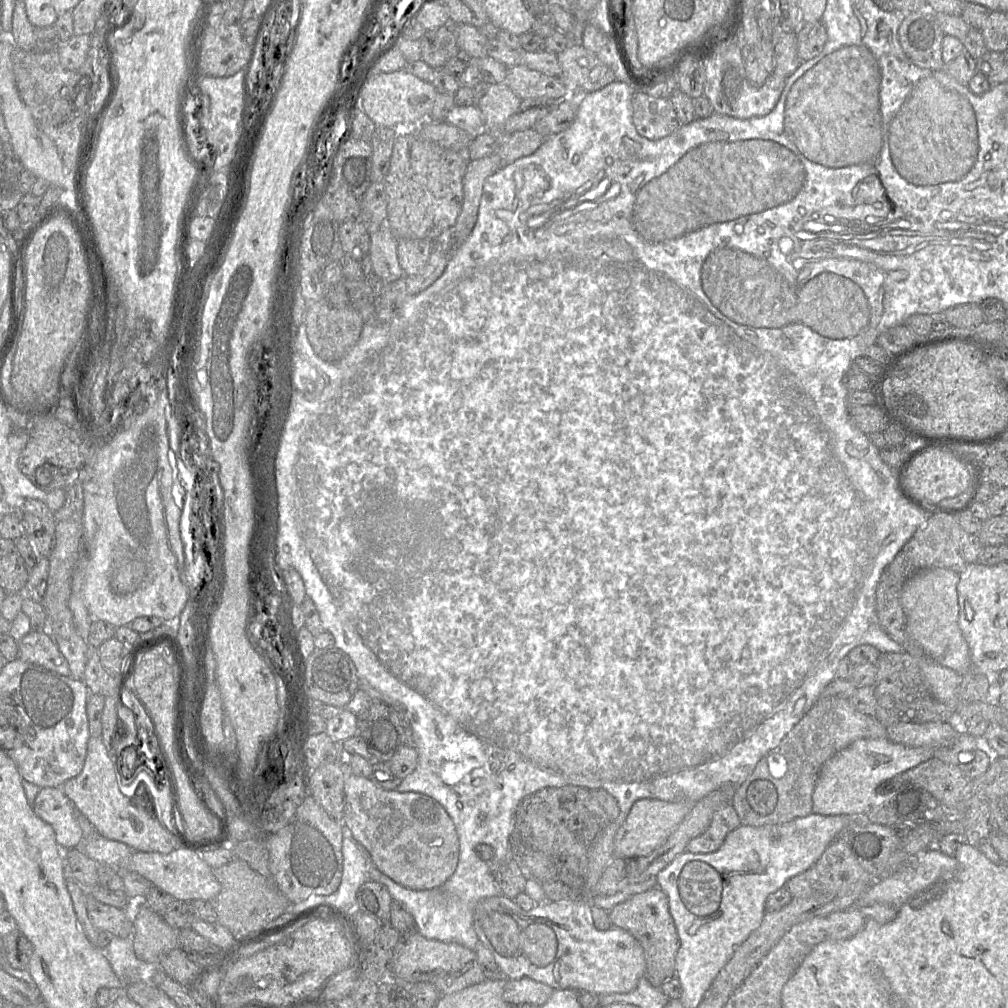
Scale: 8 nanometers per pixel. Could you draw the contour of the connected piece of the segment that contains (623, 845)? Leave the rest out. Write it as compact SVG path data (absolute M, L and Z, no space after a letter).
M659 799L636 801L618 829L614 857L644 857L660 848L691 810L692 803L666 802Z

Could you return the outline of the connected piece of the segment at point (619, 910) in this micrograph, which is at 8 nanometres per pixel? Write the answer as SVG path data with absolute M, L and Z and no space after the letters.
M658 886L614 906L609 912L613 926L620 927L633 935L644 949L646 960L645 978L654 987L660 986L675 976L675 958L680 946L679 936L669 910L667 894Z

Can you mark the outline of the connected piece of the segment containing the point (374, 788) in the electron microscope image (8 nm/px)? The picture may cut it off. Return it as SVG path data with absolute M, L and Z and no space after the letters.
M352 774L346 779L344 783L344 825L349 828L354 840L364 847L371 861L379 869L379 871L404 887L413 890L428 890L441 887L452 876L457 868L460 845L454 822L439 802L423 793L385 790L377 786L370 778L364 778Z

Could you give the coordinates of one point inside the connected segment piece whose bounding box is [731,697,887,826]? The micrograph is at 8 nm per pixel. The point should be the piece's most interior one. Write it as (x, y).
(780, 789)

